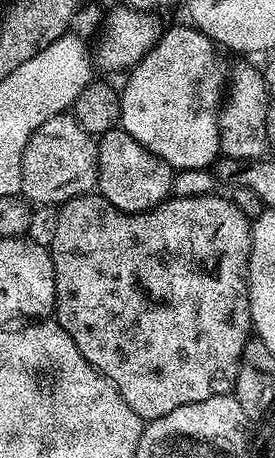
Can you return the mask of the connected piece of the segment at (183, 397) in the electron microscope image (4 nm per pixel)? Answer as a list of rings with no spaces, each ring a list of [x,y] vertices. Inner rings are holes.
[[[99,194],[75,196],[59,205],[56,216],[56,229],[52,232],[50,251],[54,262],[54,282],[56,283],[56,306],[54,319],[56,323],[74,338],[74,346],[82,350],[82,358],[90,362],[118,390],[118,394],[147,422],[154,418],[162,418],[162,414],[170,414],[170,410],[178,410],[178,406],[186,406],[190,402],[202,402],[206,398],[227,396],[235,389],[238,366],[242,358],[242,350],[253,331],[250,302],[248,301],[248,263],[252,249],[252,221],[234,206],[227,195],[213,194],[198,198],[182,198],[172,196],[163,200],[157,208],[149,212],[123,212],[118,210],[106,198]]]

